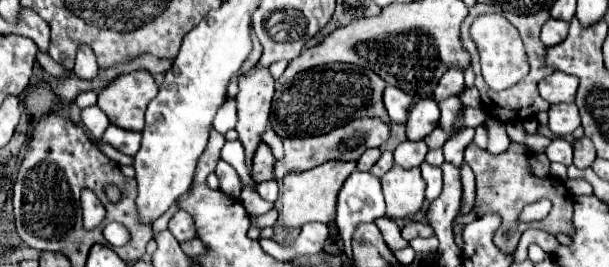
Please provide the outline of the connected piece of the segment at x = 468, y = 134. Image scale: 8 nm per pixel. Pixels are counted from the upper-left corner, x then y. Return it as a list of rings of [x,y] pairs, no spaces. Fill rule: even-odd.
[[[466,128],[462,134],[456,134],[454,138],[450,138],[444,144],[444,148],[442,148],[446,162],[454,164],[456,168],[462,168],[462,164],[464,164],[464,150],[472,142],[472,138],[474,138],[474,128]]]

